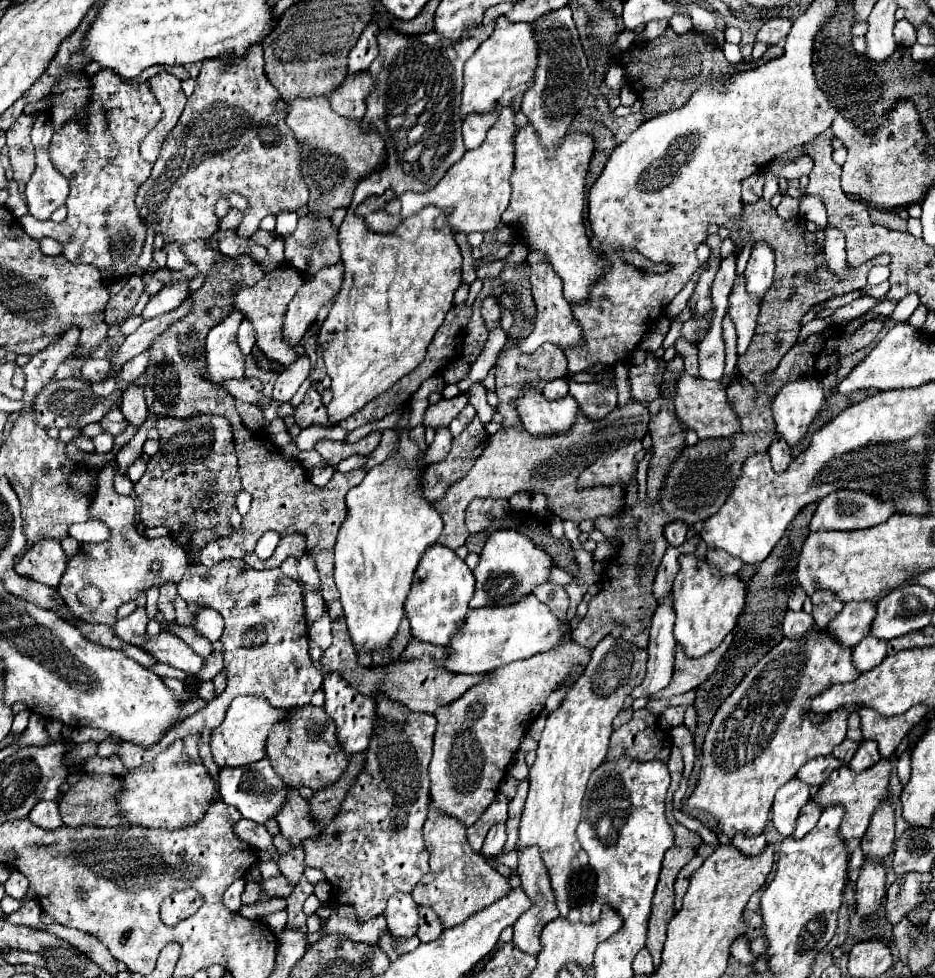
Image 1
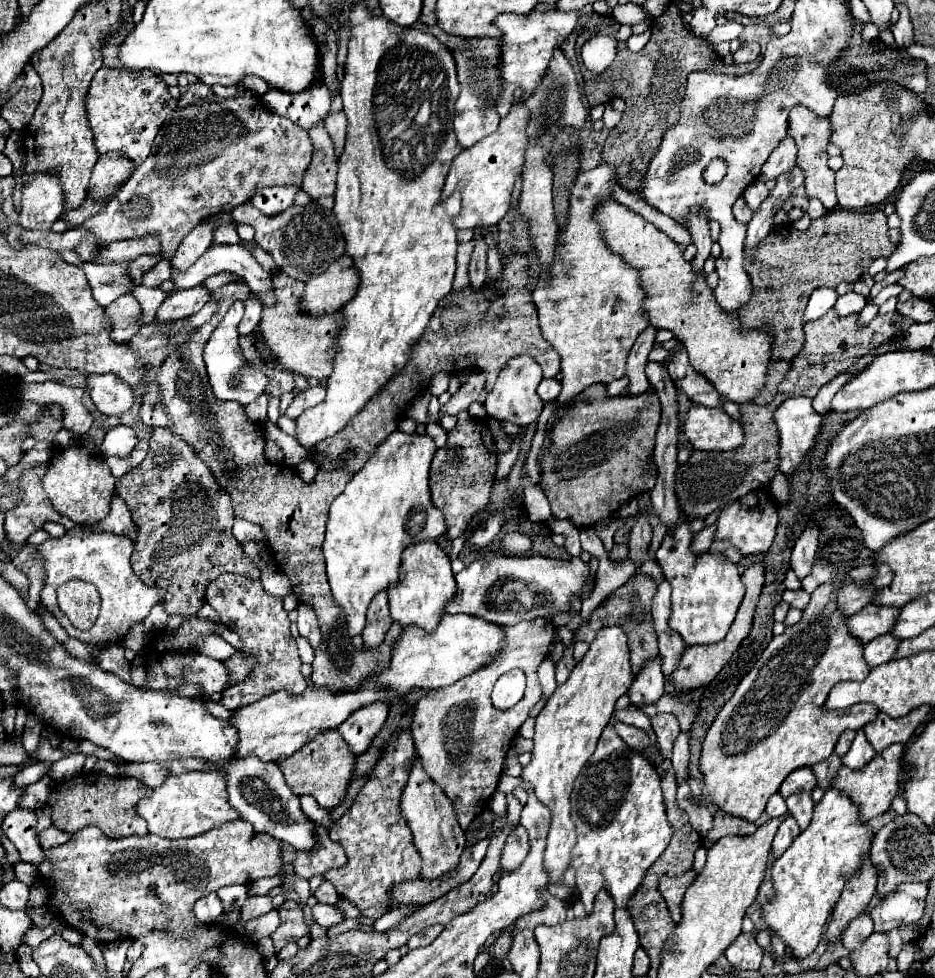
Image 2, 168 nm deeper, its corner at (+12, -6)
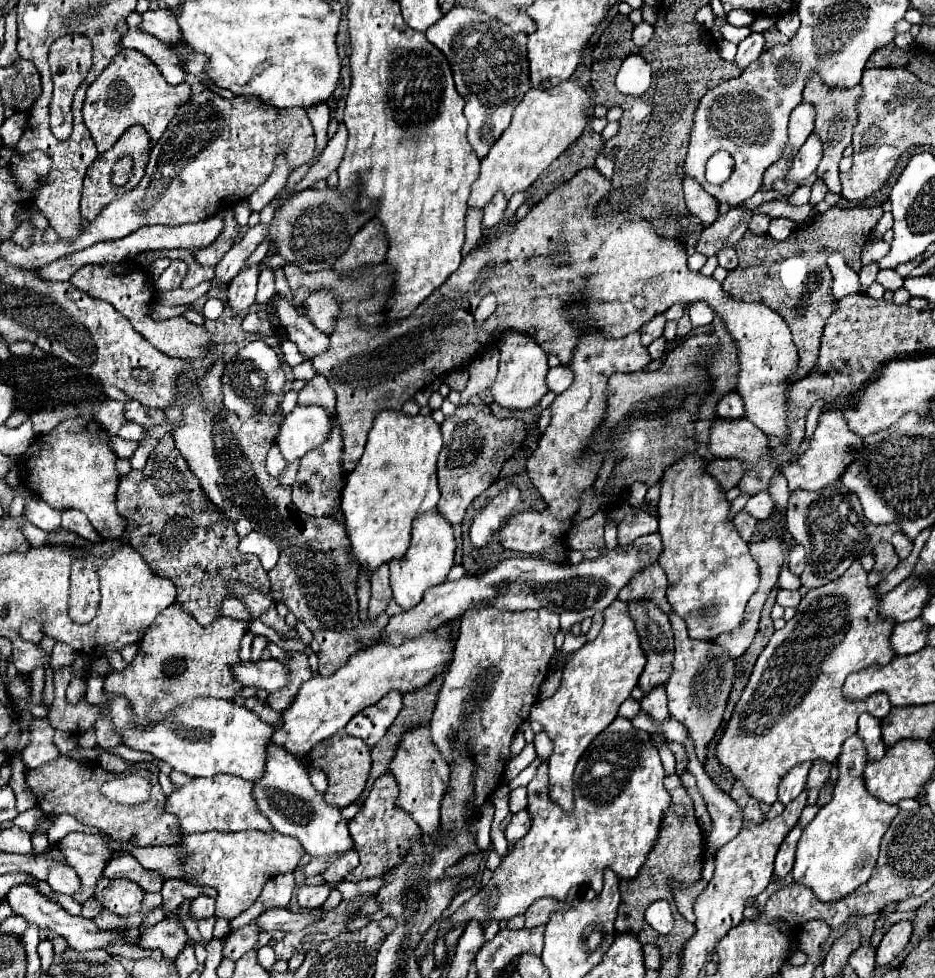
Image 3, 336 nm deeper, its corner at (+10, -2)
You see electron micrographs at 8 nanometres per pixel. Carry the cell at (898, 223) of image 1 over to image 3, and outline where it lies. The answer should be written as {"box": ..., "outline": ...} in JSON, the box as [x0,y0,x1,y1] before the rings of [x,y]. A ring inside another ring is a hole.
{"box":[723,207,881,377],"outline":[[[833,207],[823,213],[813,225],[797,227],[785,241],[775,241],[769,235],[745,233],[743,241],[735,248],[739,263],[737,268],[729,271],[727,279],[723,281],[723,291],[737,301],[765,303],[785,319],[801,355],[801,377],[809,375],[817,365],[823,327],[831,311],[835,311],[837,303],[837,299],[831,295],[833,275],[827,267],[827,257],[839,251],[847,257],[851,269],[859,271],[861,251],[869,241],[871,231],[881,215],[881,207]]]}

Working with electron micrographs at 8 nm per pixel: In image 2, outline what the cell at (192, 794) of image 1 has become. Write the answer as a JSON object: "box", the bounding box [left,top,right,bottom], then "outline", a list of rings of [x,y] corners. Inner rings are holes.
{"box":[137,771,239,839],"outline":[[[187,771],[181,775],[169,773],[163,785],[155,787],[151,795],[147,795],[145,799],[139,799],[137,815],[147,821],[149,833],[169,839],[195,837],[239,817],[227,803],[225,777],[221,773],[201,773],[201,771]]]}

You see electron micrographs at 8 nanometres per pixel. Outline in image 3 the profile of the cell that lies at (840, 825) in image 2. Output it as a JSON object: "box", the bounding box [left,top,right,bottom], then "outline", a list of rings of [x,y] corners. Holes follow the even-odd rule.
{"box":[793,735,899,901],"outline":[[[853,735],[843,743],[843,755],[837,759],[839,781],[835,785],[833,799],[819,809],[817,817],[805,827],[799,839],[793,879],[795,883],[813,889],[821,901],[839,901],[869,881],[877,863],[881,837],[899,813],[897,805],[883,803],[865,789],[865,765],[867,747],[861,737]]]}

